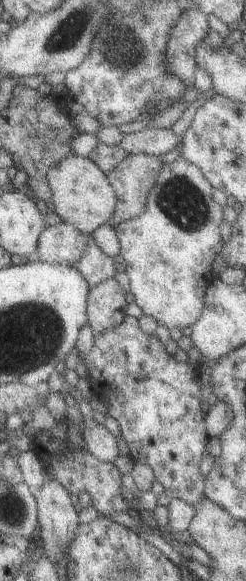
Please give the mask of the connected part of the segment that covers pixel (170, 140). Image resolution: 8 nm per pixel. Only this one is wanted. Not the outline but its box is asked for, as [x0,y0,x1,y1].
[118,128,180,156]

